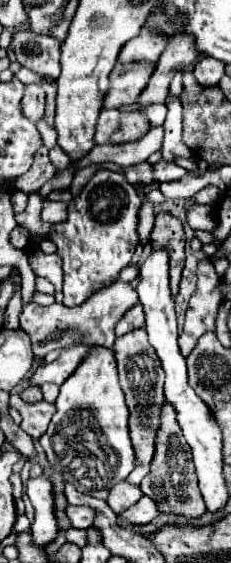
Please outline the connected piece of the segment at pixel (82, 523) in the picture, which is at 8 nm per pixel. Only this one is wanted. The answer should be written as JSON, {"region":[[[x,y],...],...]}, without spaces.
{"region":[[[69,505],[67,507],[67,515],[69,515],[69,519],[71,519],[75,529],[89,529],[89,527],[93,527],[95,509],[91,509],[91,507],[85,507],[85,505],[83,507],[73,507],[73,505]]]}

